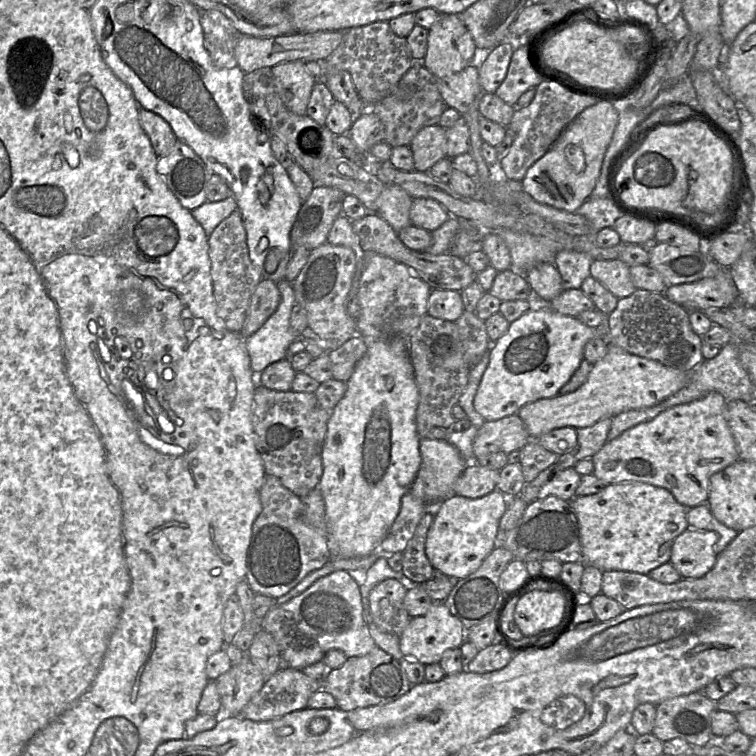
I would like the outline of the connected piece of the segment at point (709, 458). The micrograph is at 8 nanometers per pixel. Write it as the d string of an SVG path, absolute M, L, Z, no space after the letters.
M711 392L624 431L592 457L593 474L606 484L643 482L665 488L687 509L707 503L710 477L740 459L725 418L726 403L720 393Z

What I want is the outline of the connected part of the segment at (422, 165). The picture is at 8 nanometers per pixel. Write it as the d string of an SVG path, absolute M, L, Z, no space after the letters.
M440 125L421 129L409 145L413 152L415 170L429 170L443 158L447 157L447 132Z

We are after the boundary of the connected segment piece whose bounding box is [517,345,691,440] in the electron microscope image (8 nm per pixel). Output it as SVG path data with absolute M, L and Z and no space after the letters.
M608 345L607 354L593 364L587 380L580 388L568 394L530 402L521 407L517 414L523 420L530 440L553 429L586 428L622 412L657 405L684 388L690 380L690 373Z

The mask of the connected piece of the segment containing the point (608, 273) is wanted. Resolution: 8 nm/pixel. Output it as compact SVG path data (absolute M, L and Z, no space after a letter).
M594 260L590 266L590 275L605 286L618 299L632 295L636 288L632 282L629 266L615 260Z

